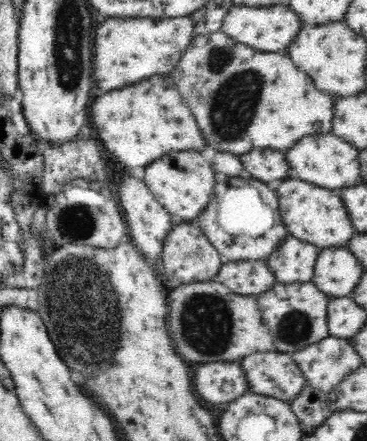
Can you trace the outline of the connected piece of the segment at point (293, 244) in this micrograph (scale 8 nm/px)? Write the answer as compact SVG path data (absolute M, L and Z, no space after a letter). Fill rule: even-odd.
M289 236L287 244L266 261L271 264L279 282L309 282L313 278L319 252L321 250L317 246Z

